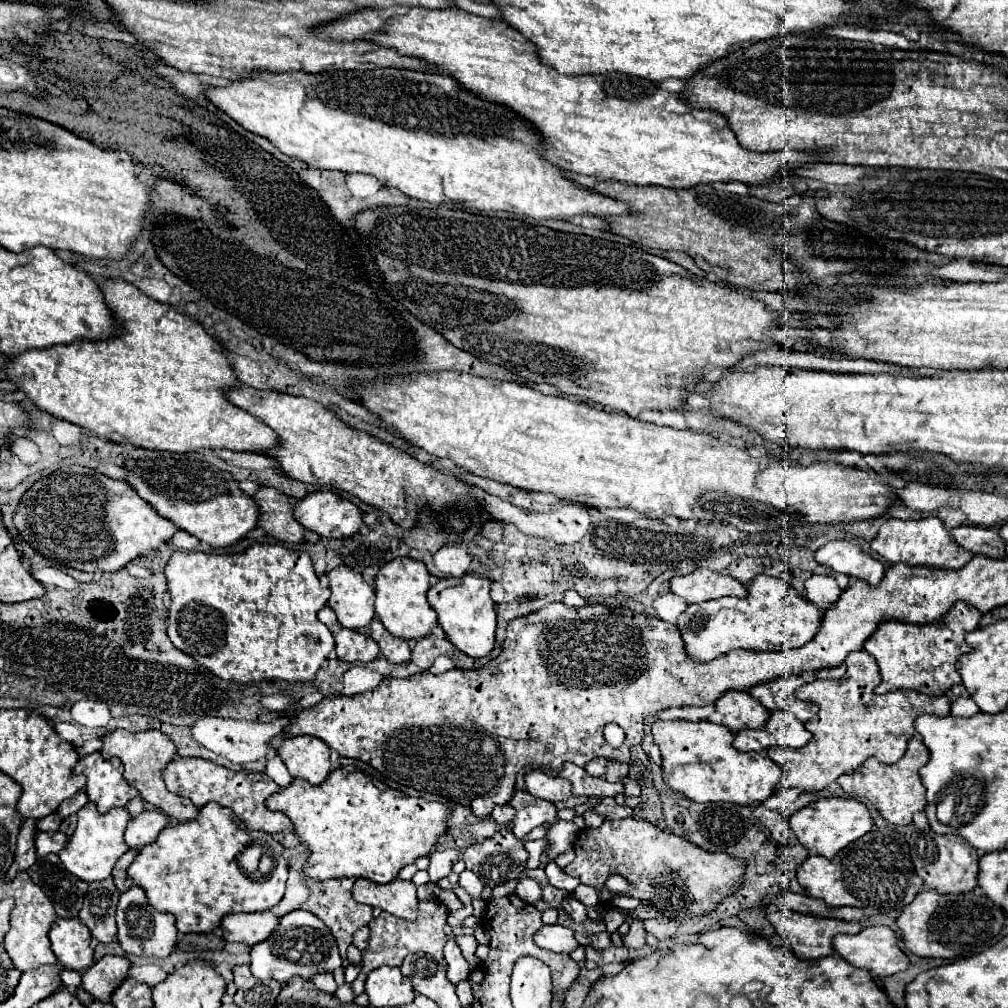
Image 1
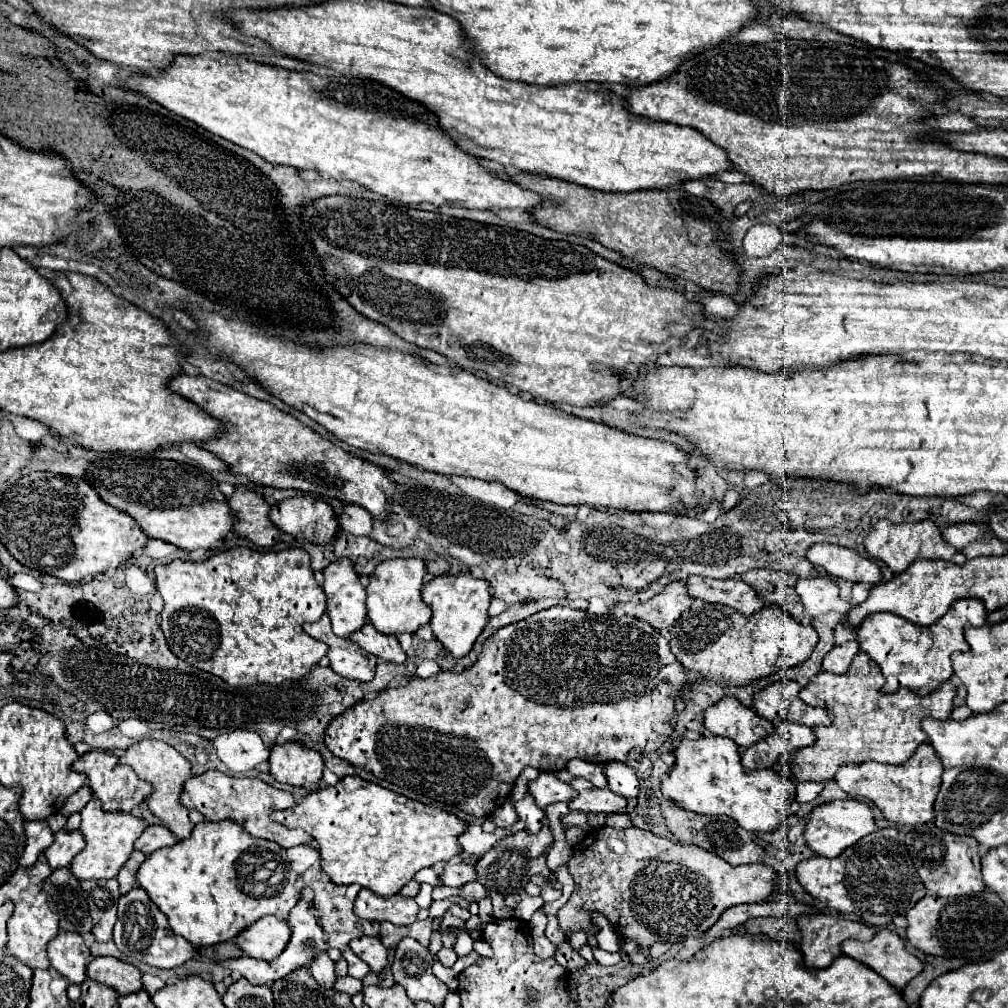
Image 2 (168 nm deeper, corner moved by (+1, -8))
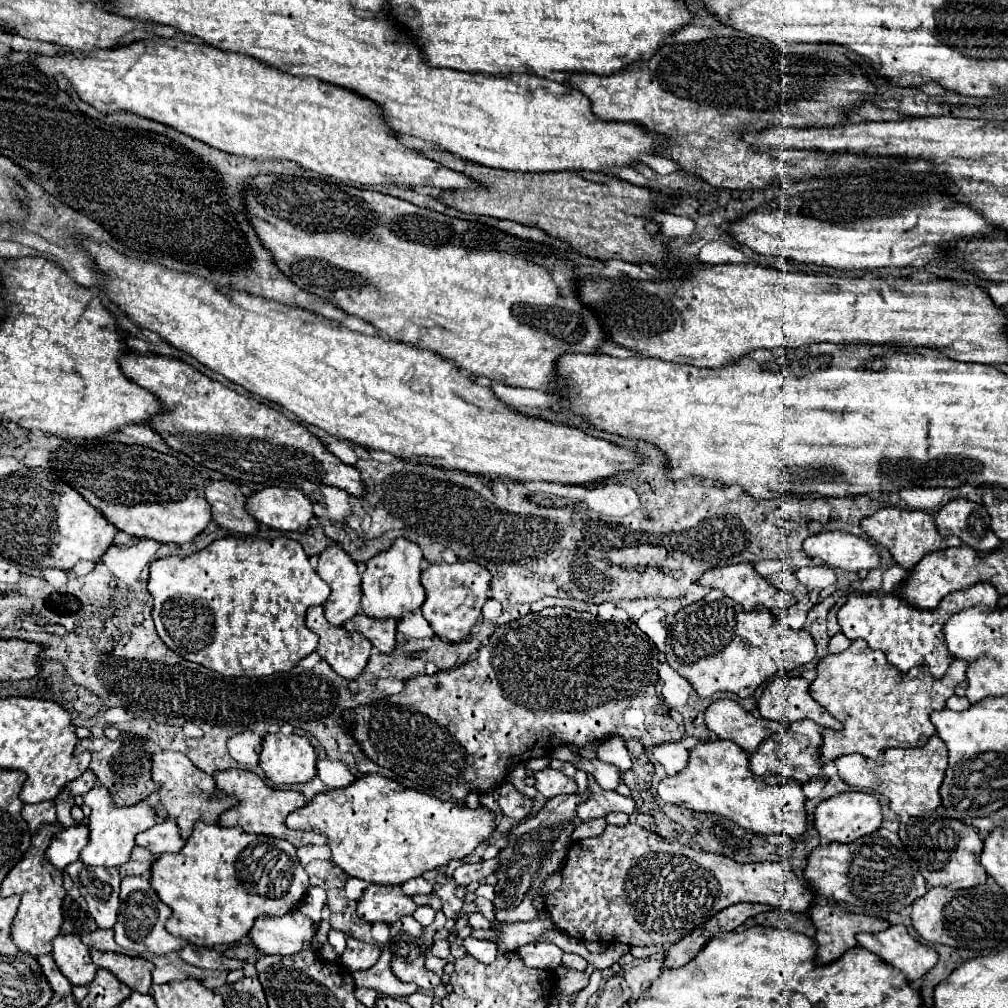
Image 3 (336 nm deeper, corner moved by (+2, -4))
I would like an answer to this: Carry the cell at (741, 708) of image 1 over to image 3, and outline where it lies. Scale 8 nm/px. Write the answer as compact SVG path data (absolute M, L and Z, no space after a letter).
M718 699L706 709L706 727L720 739L736 741L750 755L764 739L788 729L784 723L754 717L732 699Z

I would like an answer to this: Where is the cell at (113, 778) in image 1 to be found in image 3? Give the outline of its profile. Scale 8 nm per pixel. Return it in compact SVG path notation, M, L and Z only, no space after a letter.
M120 735L116 741L110 739L102 739L102 737L88 737L82 739L76 747L76 751L90 751L92 753L92 761L90 761L90 769L96 773L98 781L110 791L114 803L118 807L124 805L134 805L142 799L146 799L150 793L158 791L160 785L152 781L150 775L150 761L152 761L152 751L148 745L148 739L140 737L140 735Z

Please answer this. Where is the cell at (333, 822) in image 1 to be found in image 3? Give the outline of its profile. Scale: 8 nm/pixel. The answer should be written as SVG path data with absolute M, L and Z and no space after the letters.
M364 775L352 783L352 787L322 793L306 807L292 811L286 817L286 825L290 829L312 829L324 833L332 849L332 863L338 865L346 875L378 885L402 885L412 877L420 877L426 871L448 865L452 859L464 859L466 855L472 855L478 845L486 845L496 831L496 817L486 807L468 809L464 805L454 805L440 801L434 795L408 789L382 775Z

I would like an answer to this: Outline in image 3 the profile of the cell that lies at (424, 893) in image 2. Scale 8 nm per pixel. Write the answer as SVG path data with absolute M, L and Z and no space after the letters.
M418 907L412 917L414 917L422 927L428 927L428 925L432 925L432 921L434 921L434 911L432 911L430 907Z

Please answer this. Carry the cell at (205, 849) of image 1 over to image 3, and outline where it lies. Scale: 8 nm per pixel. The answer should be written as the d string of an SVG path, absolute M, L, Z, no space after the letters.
M204 821L194 825L194 833L180 853L164 853L156 859L150 881L158 897L172 909L166 929L188 943L202 947L230 945L240 941L250 933L258 917L280 917L296 909L310 887L308 875L296 857L296 849L288 841L270 835L250 835L240 831L240 827L228 829L222 825L208 825Z

